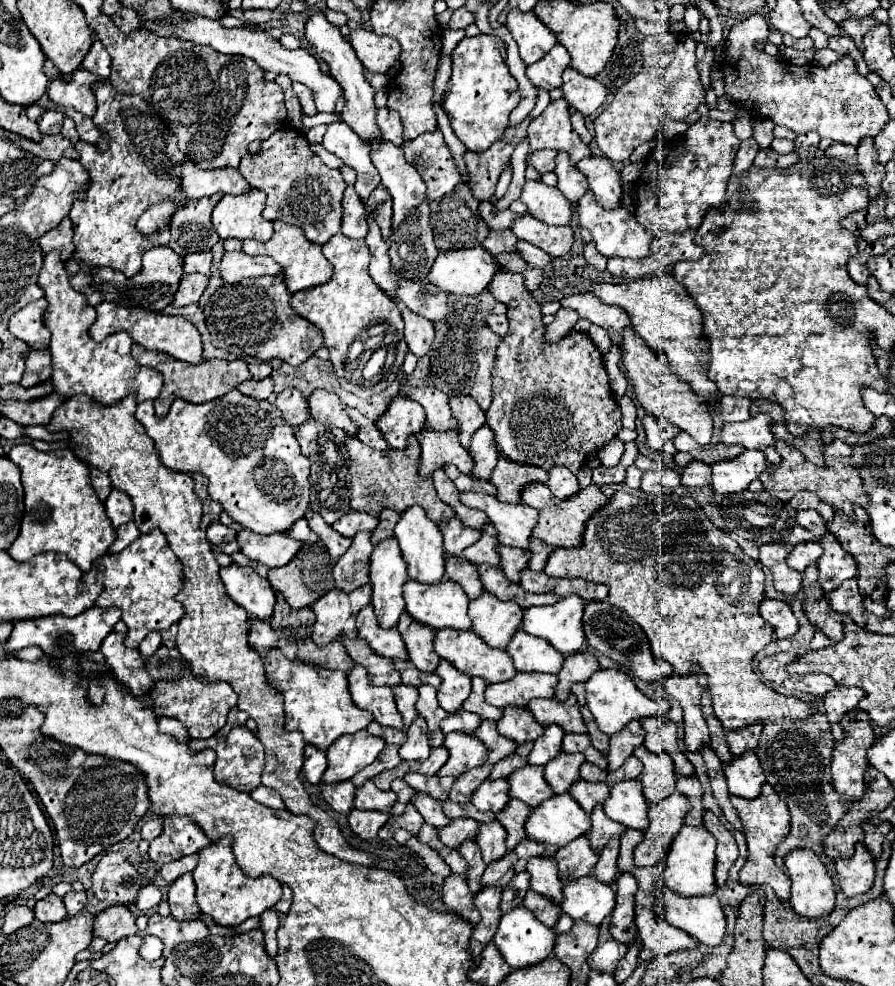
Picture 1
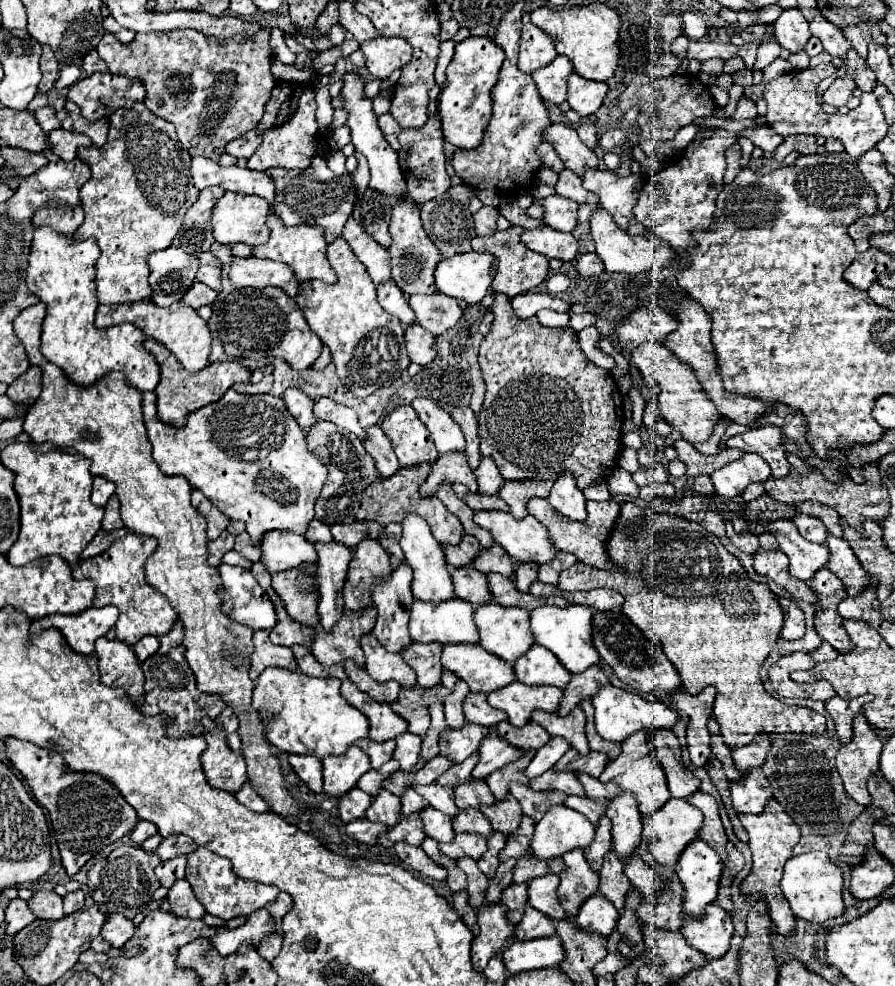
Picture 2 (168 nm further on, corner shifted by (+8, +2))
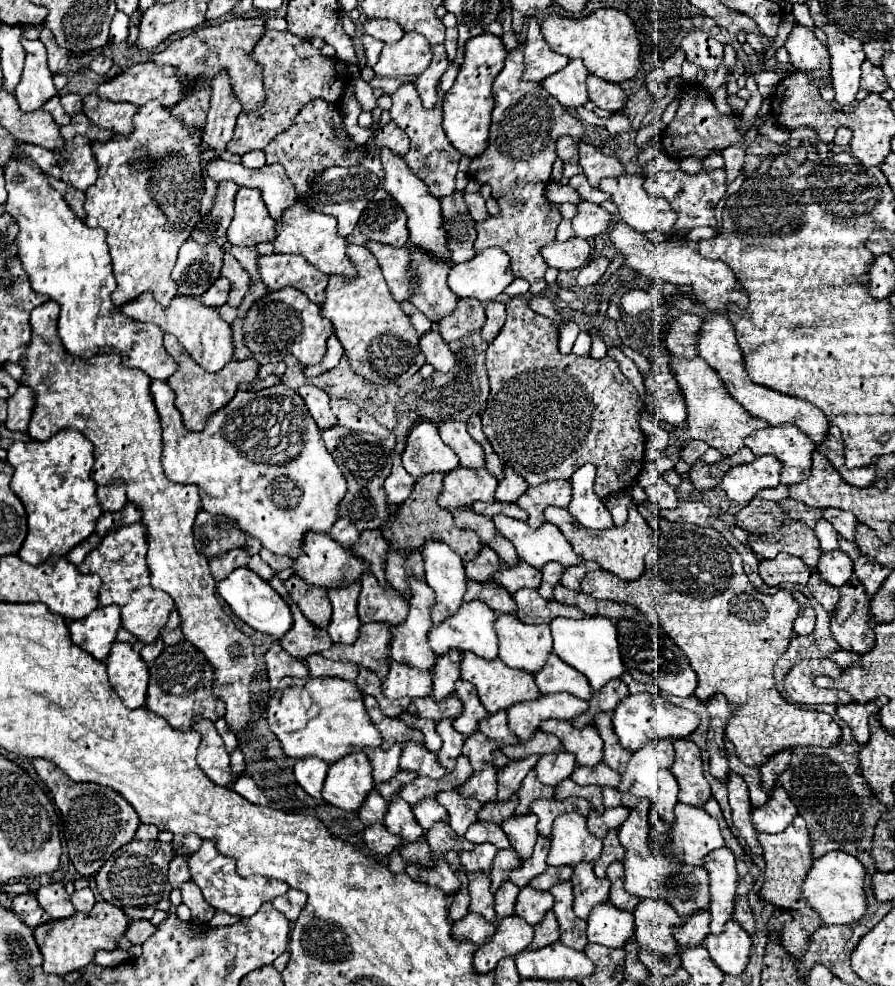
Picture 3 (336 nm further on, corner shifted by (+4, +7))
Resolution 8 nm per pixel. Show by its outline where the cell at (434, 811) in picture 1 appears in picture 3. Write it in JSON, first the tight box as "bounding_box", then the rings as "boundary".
{"bounding_box":[426,822,474,862],"boundary":[[[448,822],[434,824],[434,828],[430,828],[426,832],[426,840],[428,840],[430,850],[432,850],[432,862],[438,862],[440,856],[444,856],[450,850],[454,850],[454,852],[474,850],[474,844],[468,842],[466,838],[458,838]]]}

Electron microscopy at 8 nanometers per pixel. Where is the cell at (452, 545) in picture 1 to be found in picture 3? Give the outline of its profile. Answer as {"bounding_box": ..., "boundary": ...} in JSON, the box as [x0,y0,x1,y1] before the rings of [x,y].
{"bounding_box":[466,546,504,584],"boundary":[[[482,546],[482,552],[478,554],[478,560],[472,560],[470,564],[466,564],[466,576],[468,580],[472,582],[478,582],[478,584],[486,584],[494,578],[496,572],[500,572],[504,568],[504,564],[500,564],[500,558],[498,554],[488,548],[488,546]]]}

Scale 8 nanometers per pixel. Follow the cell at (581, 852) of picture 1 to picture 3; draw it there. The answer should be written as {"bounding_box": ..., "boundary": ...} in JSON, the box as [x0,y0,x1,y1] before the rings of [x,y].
{"bounding_box":[574,864,610,920],"boundary":[[[576,864],[574,876],[574,912],[578,918],[588,920],[596,904],[604,904],[610,898],[610,880],[598,880],[592,864]]]}

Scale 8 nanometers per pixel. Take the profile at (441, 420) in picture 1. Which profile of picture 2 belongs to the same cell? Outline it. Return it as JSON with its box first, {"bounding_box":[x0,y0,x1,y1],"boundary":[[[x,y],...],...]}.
{"bounding_box":[412,397,464,453],"boundary":[[[416,397],[412,403],[414,411],[430,431],[438,453],[464,451],[464,437],[460,425],[430,397]]]}

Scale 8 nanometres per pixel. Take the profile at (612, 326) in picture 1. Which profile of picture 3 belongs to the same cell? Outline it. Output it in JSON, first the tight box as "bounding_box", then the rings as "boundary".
{"bounding_box":[664,314,704,358],"boundary":[[[680,314],[668,328],[668,332],[664,334],[664,342],[670,350],[672,356],[678,358],[696,358],[696,336],[700,332],[704,324],[704,318],[700,318],[698,314]]]}

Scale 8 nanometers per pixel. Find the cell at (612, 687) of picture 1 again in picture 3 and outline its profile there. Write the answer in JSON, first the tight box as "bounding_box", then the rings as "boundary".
{"bounding_box":[614,694,700,752],"boundary":[[[632,694],[626,700],[622,700],[622,704],[614,710],[614,732],[620,738],[622,748],[626,748],[628,752],[636,752],[656,740],[674,742],[674,740],[690,738],[690,734],[698,728],[698,724],[700,724],[698,714],[672,706],[664,700],[656,702],[652,694]]]}

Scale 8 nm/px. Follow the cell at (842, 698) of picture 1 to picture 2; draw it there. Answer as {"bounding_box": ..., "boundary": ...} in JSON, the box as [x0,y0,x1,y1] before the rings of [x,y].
{"bounding_box":[826,695,872,743],"boundary":[[[834,695],[830,701],[826,701],[826,711],[830,713],[830,717],[834,719],[834,725],[836,725],[836,735],[838,735],[838,741],[840,743],[846,743],[850,741],[852,737],[852,717],[854,713],[858,713],[862,709],[864,703],[868,703],[872,697],[870,695],[860,695],[860,697],[854,697],[854,699],[844,699],[844,697],[838,697]]]}

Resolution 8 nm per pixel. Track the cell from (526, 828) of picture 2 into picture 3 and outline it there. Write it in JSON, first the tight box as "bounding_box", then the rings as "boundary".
{"bounding_box":[510,836,550,888],"boundary":[[[540,836],[538,842],[536,842],[532,858],[528,862],[522,862],[522,866],[518,870],[510,872],[510,882],[514,882],[518,888],[524,888],[534,876],[538,876],[540,872],[544,872],[546,870],[548,850],[550,850],[550,840],[546,840],[546,838]]]}

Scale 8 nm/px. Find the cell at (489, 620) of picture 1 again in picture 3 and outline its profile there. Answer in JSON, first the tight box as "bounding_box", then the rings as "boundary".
{"bounding_box":[496,614,552,674],"boundary":[[[498,614],[496,634],[500,640],[500,660],[530,674],[544,668],[552,654],[552,634],[546,624],[522,624],[514,614]]]}

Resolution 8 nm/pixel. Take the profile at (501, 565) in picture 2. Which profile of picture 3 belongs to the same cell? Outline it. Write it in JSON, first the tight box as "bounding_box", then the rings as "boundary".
{"bounding_box":[494,560,542,594],"boundary":[[[520,560],[516,566],[504,568],[498,576],[494,576],[494,582],[498,586],[502,586],[504,590],[508,590],[510,594],[514,594],[520,588],[538,588],[540,580],[542,580],[540,574],[542,574],[540,570],[530,568],[530,566],[526,566],[526,562]]]}

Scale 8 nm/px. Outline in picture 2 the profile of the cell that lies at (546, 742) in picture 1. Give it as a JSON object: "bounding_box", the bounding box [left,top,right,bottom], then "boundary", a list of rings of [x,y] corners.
{"bounding_box":[524,737,570,779],"boundary":[[[550,737],[550,741],[536,751],[534,759],[532,759],[530,765],[526,767],[526,771],[524,771],[526,777],[532,779],[532,777],[538,777],[538,775],[542,775],[544,771],[552,769],[552,767],[556,765],[556,761],[568,751],[568,747],[570,747],[570,745],[568,745],[562,737]]]}

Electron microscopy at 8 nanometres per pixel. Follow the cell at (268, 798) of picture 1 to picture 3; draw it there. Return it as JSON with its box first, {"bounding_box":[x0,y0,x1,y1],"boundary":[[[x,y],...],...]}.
{"bounding_box":[234,776,268,806],"boundary":[[[242,776],[242,778],[236,782],[234,790],[236,790],[240,796],[244,796],[246,800],[250,800],[250,802],[254,802],[254,804],[258,804],[258,806],[268,806],[266,796],[258,790],[256,782],[254,782],[250,776]]]}

